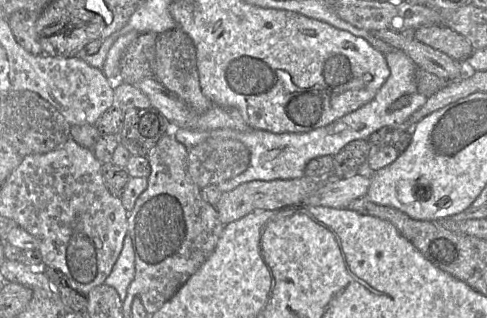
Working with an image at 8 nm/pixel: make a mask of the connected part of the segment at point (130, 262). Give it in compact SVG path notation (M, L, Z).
M127 233L121 253L105 283L113 287L118 292L121 301L123 301L134 275L135 252L131 236Z

